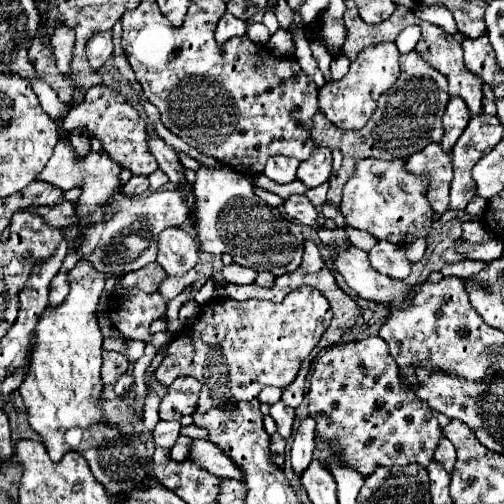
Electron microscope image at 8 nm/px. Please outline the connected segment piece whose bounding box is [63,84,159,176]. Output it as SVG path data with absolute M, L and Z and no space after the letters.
M105 84L93 86L87 92L85 100L79 106L73 106L69 114L63 118L63 128L67 132L73 132L75 128L81 128L81 126L87 126L87 130L103 144L103 150L123 168L129 168L133 174L149 176L159 168L155 156L147 148L145 132L141 132L141 130L147 130L145 120L141 120L137 110L113 88L107 88Z

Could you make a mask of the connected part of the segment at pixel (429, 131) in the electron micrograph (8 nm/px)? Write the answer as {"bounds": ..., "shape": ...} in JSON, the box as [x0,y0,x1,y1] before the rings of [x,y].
{"bounds":[313,50,449,204],"shape":[[[411,50],[401,56],[401,74],[397,82],[379,98],[377,110],[367,122],[365,128],[361,130],[341,130],[335,128],[321,112],[313,116],[313,140],[317,146],[327,146],[327,148],[341,148],[343,152],[343,166],[337,174],[329,178],[329,194],[327,200],[333,204],[341,202],[341,192],[343,184],[353,176],[355,164],[361,158],[379,158],[379,160],[393,160],[393,158],[403,158],[409,156],[409,138],[419,138],[419,144],[415,142],[415,148],[421,146],[425,148],[427,144],[441,142],[443,140],[443,124],[441,116],[445,112],[445,106],[449,102],[447,94],[447,78],[431,68],[417,50]]]}

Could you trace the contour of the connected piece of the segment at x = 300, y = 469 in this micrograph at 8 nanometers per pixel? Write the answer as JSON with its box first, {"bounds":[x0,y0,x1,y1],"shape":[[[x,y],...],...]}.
{"bounds":[291,418,315,476],"shape":[[[305,418],[299,424],[291,446],[291,466],[295,476],[301,476],[307,470],[307,466],[313,460],[313,450],[315,450],[315,420]]]}

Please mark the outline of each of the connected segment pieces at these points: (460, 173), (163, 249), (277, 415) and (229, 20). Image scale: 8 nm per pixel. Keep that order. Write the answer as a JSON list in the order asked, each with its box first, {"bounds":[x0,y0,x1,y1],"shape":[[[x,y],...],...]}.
[{"bounds":[451,116,503,210],"shape":[[[473,116],[453,146],[453,182],[451,182],[451,210],[463,210],[475,194],[471,170],[477,160],[487,154],[503,136],[503,128],[495,116]]]},{"bounds":[157,228,199,276],"shape":[[[167,228],[159,234],[159,254],[157,264],[169,276],[179,276],[183,268],[193,268],[199,260],[199,244],[191,232],[177,228]]]},{"bounds":[269,402,295,438],"shape":[[[277,402],[277,404],[271,406],[271,412],[269,414],[277,422],[277,434],[281,434],[283,438],[289,438],[291,436],[293,422],[295,422],[295,412],[291,408],[283,406],[281,402]]]},{"bounds":[215,12,247,44],"shape":[[[225,12],[217,24],[217,30],[215,30],[215,40],[219,44],[223,44],[225,40],[233,38],[236,36],[245,36],[246,35],[247,24],[245,21]]]}]

